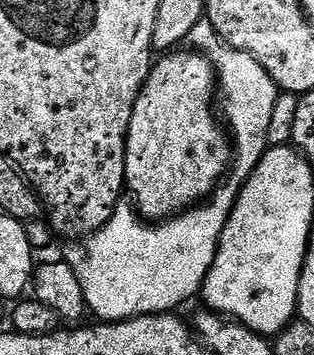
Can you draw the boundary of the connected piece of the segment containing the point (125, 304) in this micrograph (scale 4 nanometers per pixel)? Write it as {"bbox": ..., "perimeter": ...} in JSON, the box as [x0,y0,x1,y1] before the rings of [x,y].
{"bbox":[63,25,279,323],"perimeter":[[[208,25],[195,28],[190,33],[188,42],[212,61],[213,69],[217,72],[219,111],[231,132],[231,146],[234,153],[231,178],[222,182],[208,201],[190,207],[188,211],[183,211],[180,215],[158,222],[156,225],[142,219],[137,214],[137,208],[133,206],[132,202],[122,201],[117,204],[117,208],[111,213],[111,217],[102,231],[97,231],[84,241],[77,241],[69,245],[69,248],[63,252],[63,258],[75,269],[75,277],[79,277],[79,285],[83,285],[86,308],[92,314],[94,311],[98,315],[96,318],[102,323],[118,323],[140,315],[173,313],[178,310],[176,307],[180,303],[185,303],[188,299],[193,298],[196,300],[200,296],[201,287],[215,261],[219,237],[227,225],[227,217],[235,205],[237,195],[251,177],[255,165],[259,165],[259,161],[270,148],[268,130],[271,117],[274,116],[279,89],[275,85],[275,81],[271,81],[271,77],[263,69],[263,65],[259,65],[259,61],[255,61],[255,57],[251,57],[251,53],[243,53],[239,49],[222,43],[213,28]]]}

